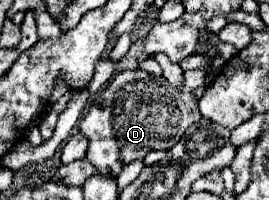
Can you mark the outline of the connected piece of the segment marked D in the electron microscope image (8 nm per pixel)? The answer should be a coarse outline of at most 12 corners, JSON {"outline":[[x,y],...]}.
{"outline":[[117,73],[79,123],[87,161],[117,179],[201,119],[193,91]]}

